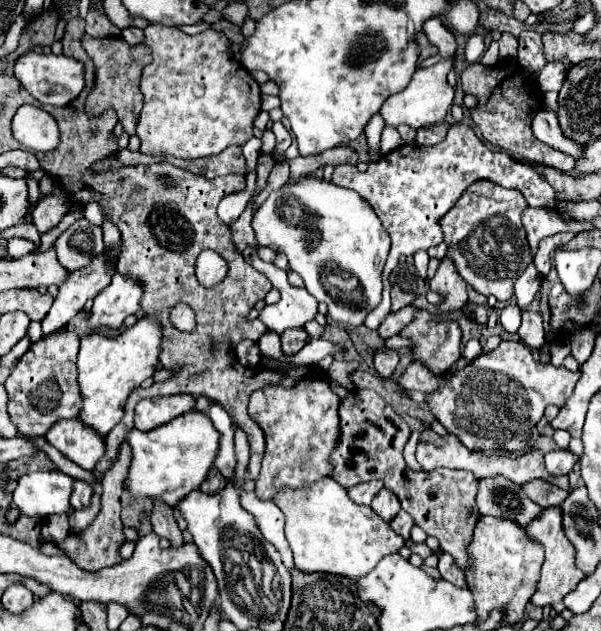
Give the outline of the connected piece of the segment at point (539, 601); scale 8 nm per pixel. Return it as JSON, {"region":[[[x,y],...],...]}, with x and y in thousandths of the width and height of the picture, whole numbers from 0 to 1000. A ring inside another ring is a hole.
{"region":[[[917,802],[910,808],[903,808],[903,818],[897,824],[887,824],[877,837],[877,853],[890,856],[894,862],[900,862],[907,868],[907,894],[900,903],[900,919],[894,929],[894,938],[884,945],[884,957],[887,960],[910,960],[920,954],[933,954],[940,941],[953,938],[960,932],[960,926],[973,916],[967,903],[957,900],[957,868],[950,865],[950,859],[940,853],[937,846],[937,834],[933,834],[933,808]]]}

